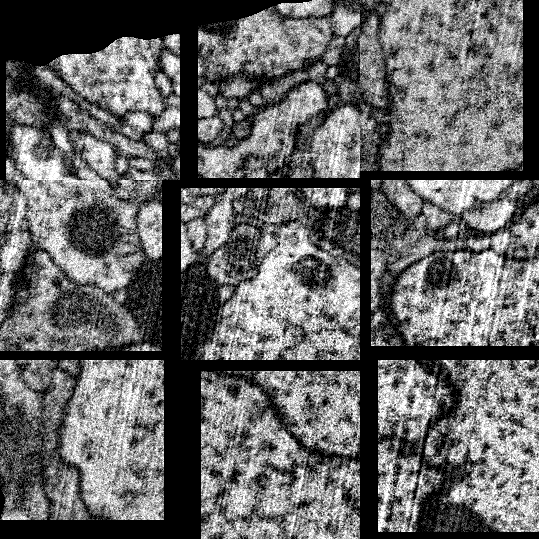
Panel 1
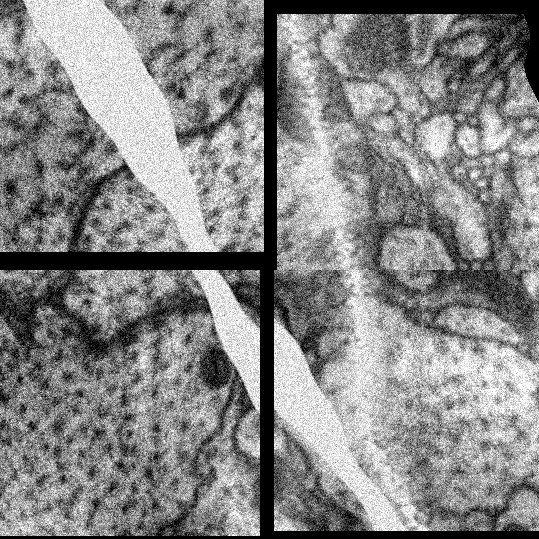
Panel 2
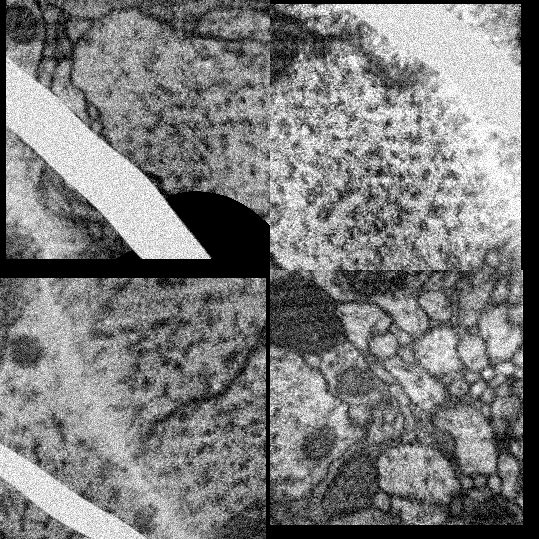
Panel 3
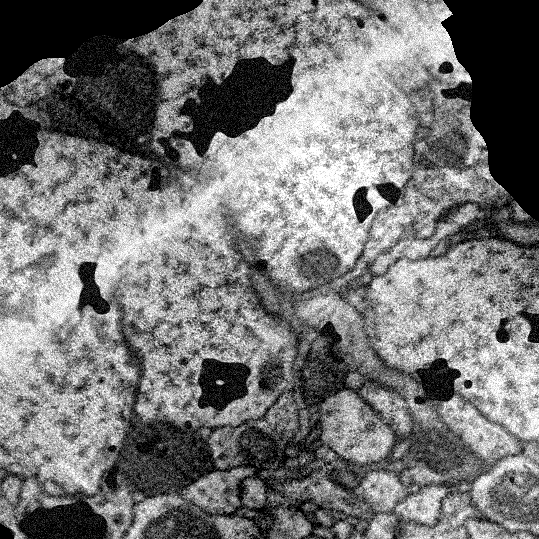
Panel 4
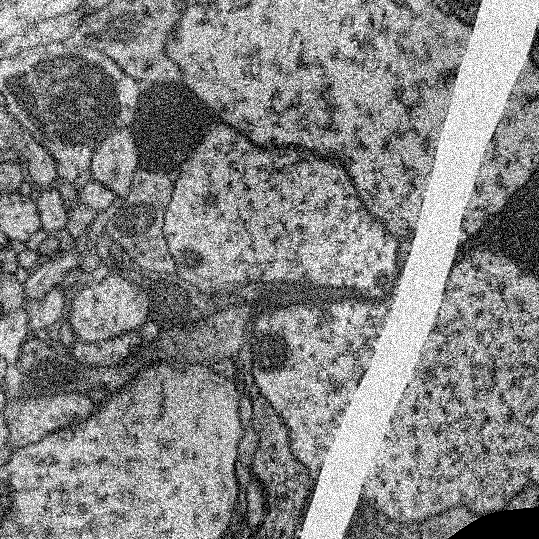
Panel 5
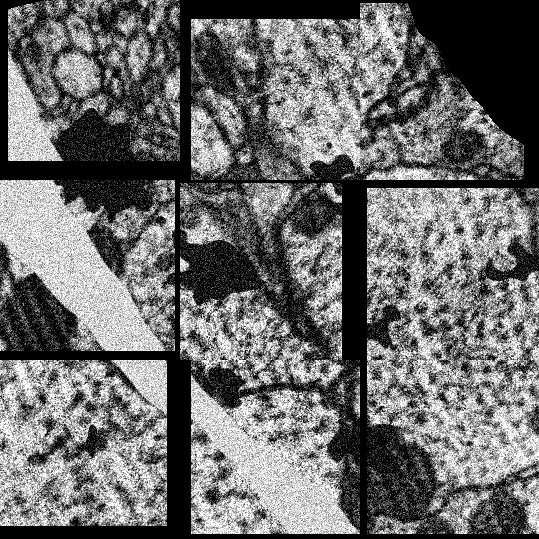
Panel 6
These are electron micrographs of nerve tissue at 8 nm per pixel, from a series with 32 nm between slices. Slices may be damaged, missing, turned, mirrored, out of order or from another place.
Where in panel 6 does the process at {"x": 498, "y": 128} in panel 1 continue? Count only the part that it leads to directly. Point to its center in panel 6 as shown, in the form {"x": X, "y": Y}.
{"x": 350, "y": 41}

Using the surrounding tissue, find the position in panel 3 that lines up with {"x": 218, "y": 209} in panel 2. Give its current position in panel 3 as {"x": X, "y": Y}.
{"x": 243, "y": 462}

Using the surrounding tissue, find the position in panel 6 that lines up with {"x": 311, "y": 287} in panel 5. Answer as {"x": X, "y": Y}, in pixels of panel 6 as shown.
{"x": 277, "y": 299}

